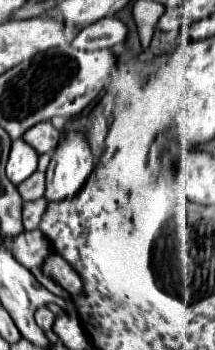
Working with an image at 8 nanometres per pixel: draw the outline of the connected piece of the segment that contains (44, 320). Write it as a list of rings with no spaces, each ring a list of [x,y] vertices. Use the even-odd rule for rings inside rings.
[[[41,307],[41,309],[37,309],[37,313],[35,313],[35,321],[37,321],[37,325],[39,325],[43,331],[49,331],[49,329],[53,327],[55,315],[53,315],[47,307]]]

